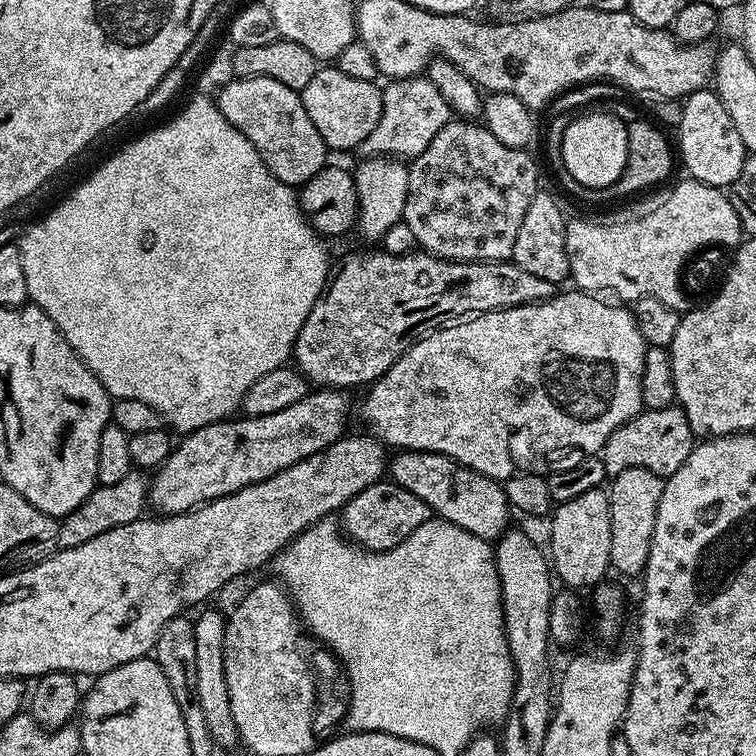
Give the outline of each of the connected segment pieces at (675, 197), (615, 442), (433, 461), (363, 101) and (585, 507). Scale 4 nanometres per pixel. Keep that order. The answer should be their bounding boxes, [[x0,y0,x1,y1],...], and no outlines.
[[566,178,745,313],[598,406,694,477],[390,450,510,542],[299,66,384,149],[548,487,610,590]]

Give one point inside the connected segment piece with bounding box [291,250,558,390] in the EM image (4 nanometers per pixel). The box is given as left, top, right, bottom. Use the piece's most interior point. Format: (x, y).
(375, 306)

